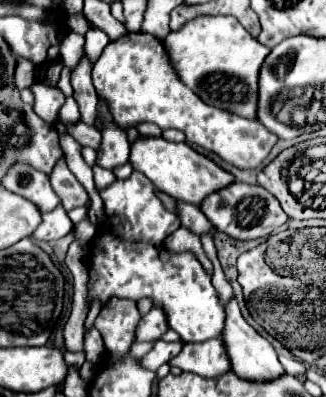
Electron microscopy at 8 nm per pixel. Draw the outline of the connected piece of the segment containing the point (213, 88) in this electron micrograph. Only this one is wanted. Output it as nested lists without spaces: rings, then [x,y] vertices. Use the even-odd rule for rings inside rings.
[[[197,16],[179,30],[169,32],[163,44],[181,82],[205,104],[243,118],[255,118],[259,66],[269,54],[269,48],[257,42],[233,16]]]

